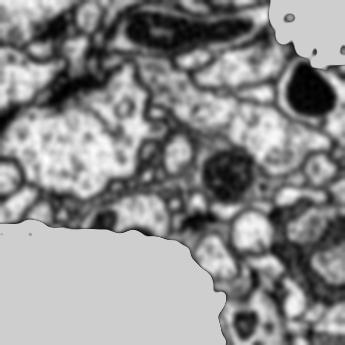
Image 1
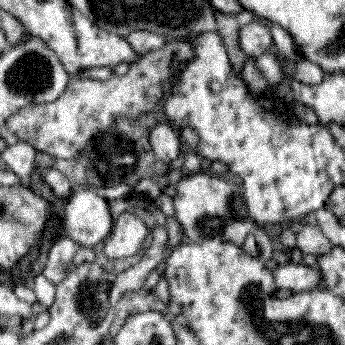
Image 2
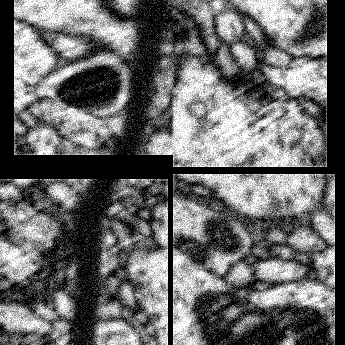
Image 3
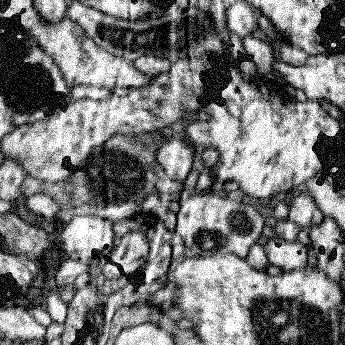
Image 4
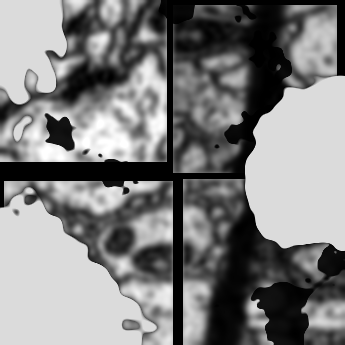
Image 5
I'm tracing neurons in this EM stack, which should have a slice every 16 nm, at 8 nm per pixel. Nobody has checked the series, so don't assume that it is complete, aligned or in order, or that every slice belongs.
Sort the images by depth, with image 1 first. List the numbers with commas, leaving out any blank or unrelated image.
1, 5, 4, 3, 2

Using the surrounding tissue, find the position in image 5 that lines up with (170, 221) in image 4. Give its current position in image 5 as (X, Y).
(223, 231)

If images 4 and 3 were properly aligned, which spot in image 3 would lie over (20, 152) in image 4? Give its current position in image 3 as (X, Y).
(52, 117)

